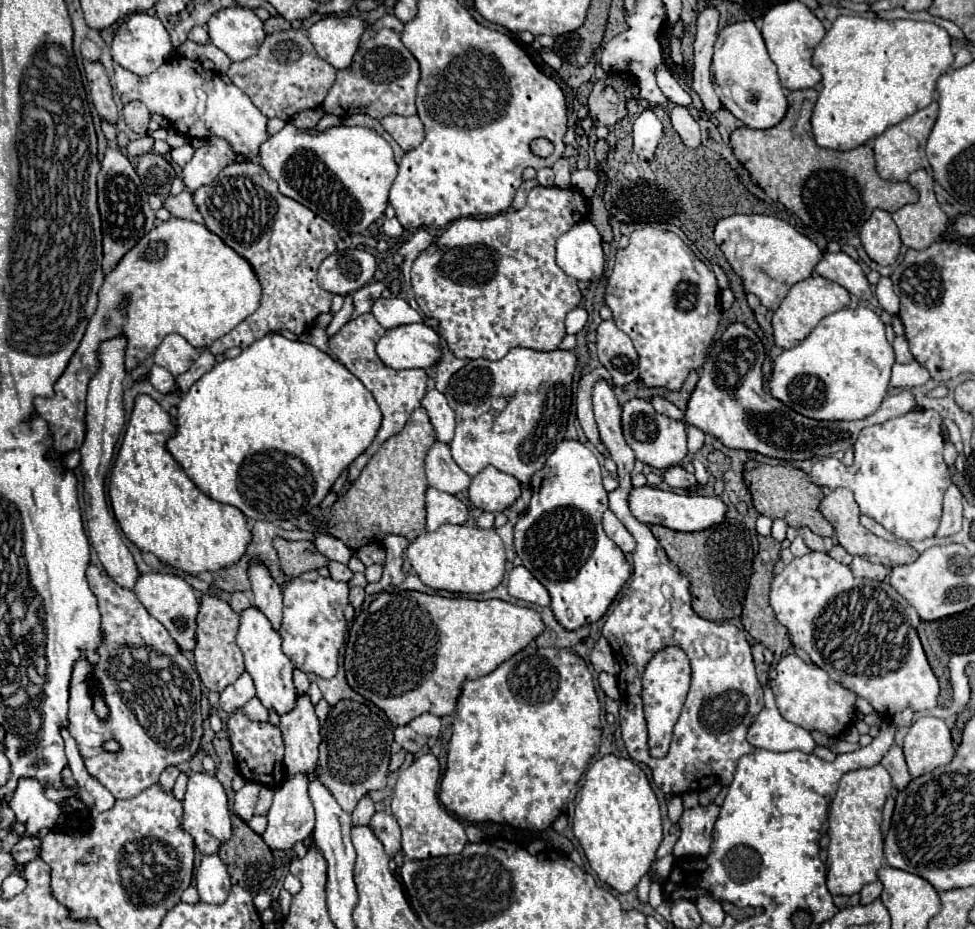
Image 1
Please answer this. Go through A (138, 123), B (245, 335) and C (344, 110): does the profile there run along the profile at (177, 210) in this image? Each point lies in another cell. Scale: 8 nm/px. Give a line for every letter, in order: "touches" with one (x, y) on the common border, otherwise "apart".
A: apart
B: touches (197, 209)
C: apart

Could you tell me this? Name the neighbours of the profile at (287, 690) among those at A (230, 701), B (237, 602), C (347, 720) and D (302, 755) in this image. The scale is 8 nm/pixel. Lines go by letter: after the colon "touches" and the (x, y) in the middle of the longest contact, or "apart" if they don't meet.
A: touches (252, 681)
B: touches (245, 609)
C: apart
D: touches (293, 709)

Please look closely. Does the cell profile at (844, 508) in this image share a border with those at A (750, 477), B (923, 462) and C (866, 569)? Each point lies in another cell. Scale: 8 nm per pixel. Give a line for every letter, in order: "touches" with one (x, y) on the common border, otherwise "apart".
A: touches (824, 516)
B: touches (853, 495)
C: touches (872, 562)

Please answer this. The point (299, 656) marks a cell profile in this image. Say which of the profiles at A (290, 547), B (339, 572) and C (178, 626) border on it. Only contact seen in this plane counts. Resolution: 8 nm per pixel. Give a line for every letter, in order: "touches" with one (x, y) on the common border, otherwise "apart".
A: touches (301, 573)
B: touches (338, 580)
C: apart

